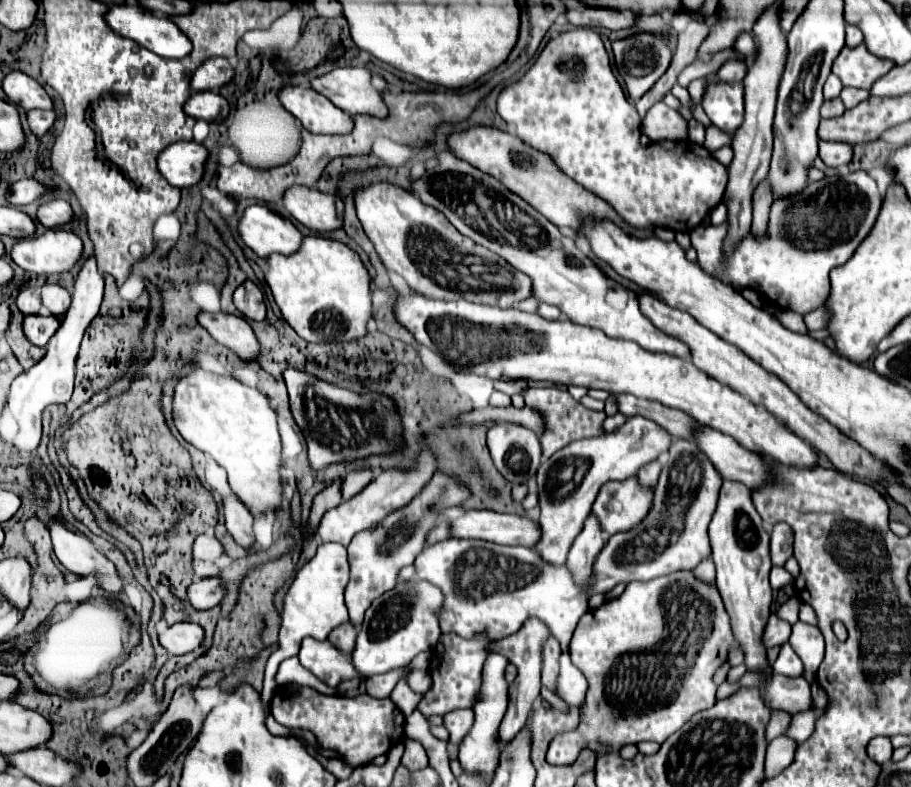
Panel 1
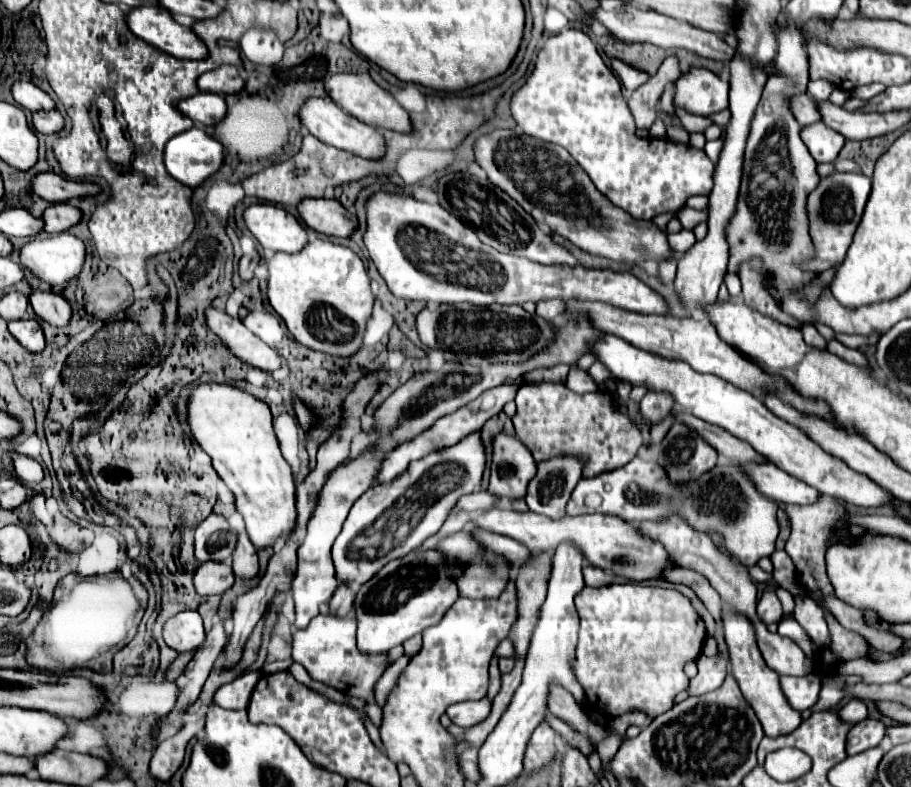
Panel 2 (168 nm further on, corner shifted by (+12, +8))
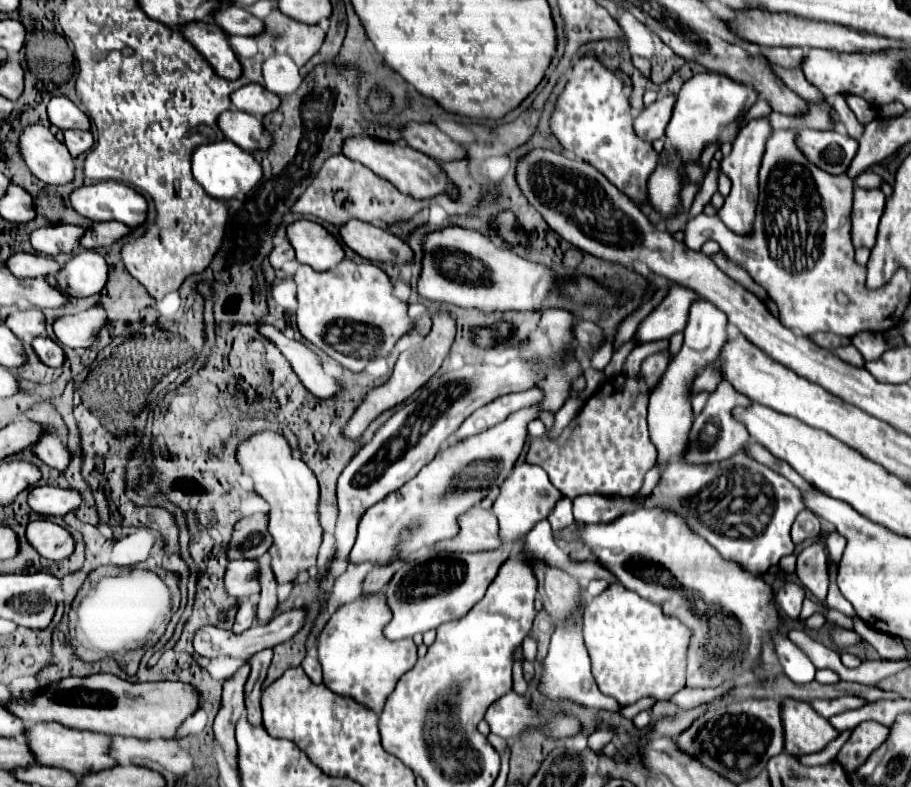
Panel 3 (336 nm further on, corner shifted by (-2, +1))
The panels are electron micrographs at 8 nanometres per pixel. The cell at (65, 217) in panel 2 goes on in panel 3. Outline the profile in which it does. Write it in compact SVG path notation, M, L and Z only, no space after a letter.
M94 222L84 238L82 238L82 246L88 250L96 250L102 246L112 246L114 242L118 242L120 238L128 236L132 232L130 226L122 224L122 222Z

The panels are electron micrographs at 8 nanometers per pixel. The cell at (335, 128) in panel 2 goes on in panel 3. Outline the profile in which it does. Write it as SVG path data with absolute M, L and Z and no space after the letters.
M348 138L348 142L344 144L344 156L368 166L370 170L374 170L378 176L390 180L402 194L408 194L412 198L432 198L438 194L446 194L452 200L458 198L458 188L454 184L450 184L446 172L440 168L440 164L410 148L404 144L388 144L388 142L380 142L374 138Z

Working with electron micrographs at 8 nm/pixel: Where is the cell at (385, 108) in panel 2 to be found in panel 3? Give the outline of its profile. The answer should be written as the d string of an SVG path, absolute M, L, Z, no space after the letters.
M412 122L402 130L402 134L404 134L404 140L408 146L428 154L430 158L434 158L438 162L456 162L456 160L468 158L466 150L460 144L456 144L454 140L450 140L450 136L446 136L434 124Z

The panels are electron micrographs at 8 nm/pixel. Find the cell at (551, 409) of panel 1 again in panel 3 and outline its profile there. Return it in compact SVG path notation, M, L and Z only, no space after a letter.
M662 350L642 362L638 376L632 378L618 374L614 376L614 382L606 380L600 390L586 400L580 414L556 440L548 440L554 414L542 414L540 420L546 424L546 434L530 440L526 462L540 466L550 482L568 498L580 494L600 494L608 498L634 496L642 488L644 474L656 462L656 448L650 442L646 426L646 406L648 396L668 366L668 360L670 352Z

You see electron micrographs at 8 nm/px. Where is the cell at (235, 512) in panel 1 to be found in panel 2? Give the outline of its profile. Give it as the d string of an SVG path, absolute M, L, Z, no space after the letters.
M246 531L238 533L238 543L236 543L232 561L234 561L234 575L236 577L246 577L248 579L248 577L254 577L258 573L256 547L248 539Z

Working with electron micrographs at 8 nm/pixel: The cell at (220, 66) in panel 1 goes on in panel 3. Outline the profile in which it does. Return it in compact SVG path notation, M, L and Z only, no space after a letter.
M260 84L242 86L240 90L236 90L232 94L232 104L236 110L244 110L244 112L254 114L258 118L264 118L266 114L278 110L280 102L282 100L276 94L272 94L270 90L266 90Z

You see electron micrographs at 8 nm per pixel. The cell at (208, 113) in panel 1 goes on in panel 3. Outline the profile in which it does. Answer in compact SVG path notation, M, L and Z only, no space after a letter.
M240 110L224 112L218 118L218 126L228 140L232 140L234 144L238 144L240 148L248 152L270 150L274 144L272 134L264 130L262 120L252 114L244 114Z

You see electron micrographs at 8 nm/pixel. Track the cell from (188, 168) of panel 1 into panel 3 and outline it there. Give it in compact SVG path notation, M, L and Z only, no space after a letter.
M230 140L198 146L192 154L192 172L194 172L196 182L218 200L230 200L240 194L248 194L262 178L262 166L254 160L254 156L238 148Z

